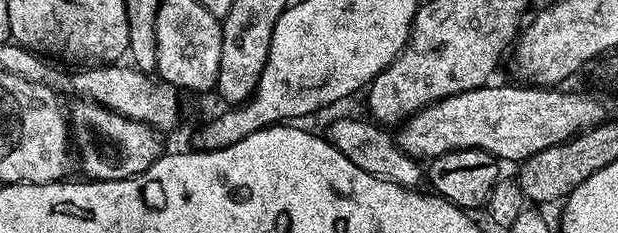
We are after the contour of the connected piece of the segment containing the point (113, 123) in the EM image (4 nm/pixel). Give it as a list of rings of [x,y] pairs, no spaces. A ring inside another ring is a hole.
[[[79,98],[74,102],[76,104],[69,108],[69,131],[77,153],[77,164],[83,167],[84,177],[93,180],[133,178],[149,170],[149,166],[164,155],[164,137],[158,128],[123,117],[113,109],[89,99]]]

